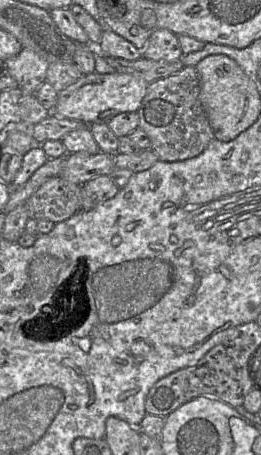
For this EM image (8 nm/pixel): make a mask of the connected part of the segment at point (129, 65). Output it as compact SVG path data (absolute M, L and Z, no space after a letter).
M105 56L105 60L116 72L131 74L148 84L172 75L184 67L181 58L175 61L155 61L144 57L137 60L126 60Z

